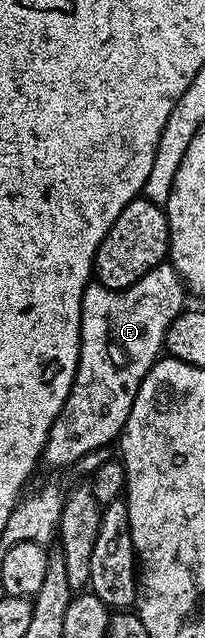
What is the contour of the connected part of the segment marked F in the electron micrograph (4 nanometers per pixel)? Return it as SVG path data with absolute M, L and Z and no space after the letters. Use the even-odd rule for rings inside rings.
M170 263L165 264L159 271L142 275L138 283L125 289L111 289L95 279L89 281L82 295L80 362L70 395L58 419L54 419L54 427L50 427L50 435L44 444L42 461L45 466L53 465L56 469L64 469L67 465L75 466L88 452L111 446L119 438L130 415L130 407L134 407L134 395L138 395L140 381L161 356L164 336L170 323L174 323L178 314L185 312L184 293L186 294L184 281Z

